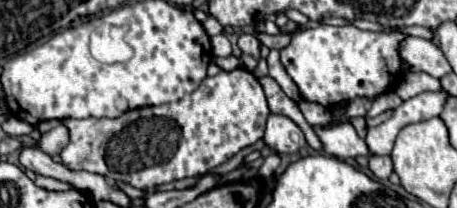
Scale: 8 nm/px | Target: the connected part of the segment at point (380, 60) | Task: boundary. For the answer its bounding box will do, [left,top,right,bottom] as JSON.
[279,25,405,109]

